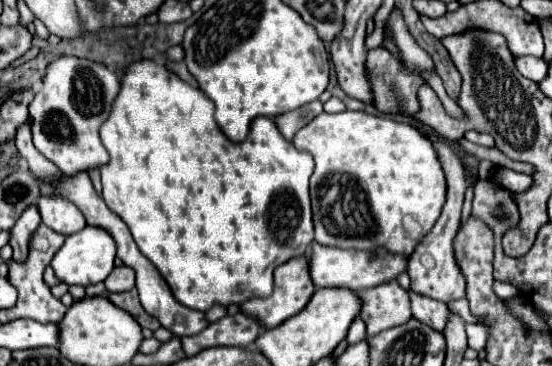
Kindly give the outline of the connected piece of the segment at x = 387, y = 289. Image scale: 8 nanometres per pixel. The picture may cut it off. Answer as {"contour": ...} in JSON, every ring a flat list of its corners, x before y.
{"contour":[[396,280,362,290,358,296,362,300,360,318,364,320,370,338,380,334,382,330,400,326,412,318,408,292,400,288]]}

